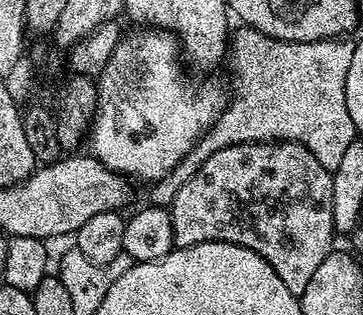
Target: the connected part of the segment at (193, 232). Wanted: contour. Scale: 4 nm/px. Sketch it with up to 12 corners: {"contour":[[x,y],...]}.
{"contour":[[227,146],[174,196],[176,248],[254,250],[298,298],[334,248],[332,172]]}

